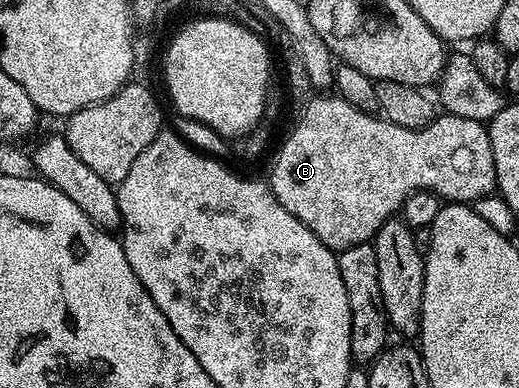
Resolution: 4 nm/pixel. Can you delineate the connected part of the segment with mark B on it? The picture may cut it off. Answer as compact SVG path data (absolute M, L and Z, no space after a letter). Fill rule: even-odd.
M314 96L302 110L294 131L274 158L268 185L270 191L307 226L324 245L335 252L371 241L385 222L401 211L406 198L418 191L430 191L447 203L473 204L485 194L495 193L496 164L492 160L489 129L476 120L439 113L423 130L400 128L378 114L360 112L348 100L337 96Z

